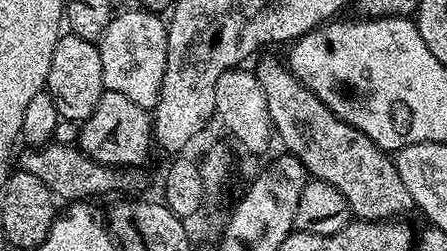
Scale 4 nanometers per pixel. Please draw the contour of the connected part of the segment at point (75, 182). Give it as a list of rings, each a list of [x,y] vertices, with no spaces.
[[[51,141],[45,146],[26,148],[23,151],[20,168],[36,176],[36,180],[41,180],[44,188],[48,188],[55,199],[66,204],[94,200],[97,194],[110,194],[113,190],[123,190],[126,193],[123,195],[126,196],[138,196],[146,186],[146,174],[142,166],[105,166],[92,160],[74,144],[66,145]]]

